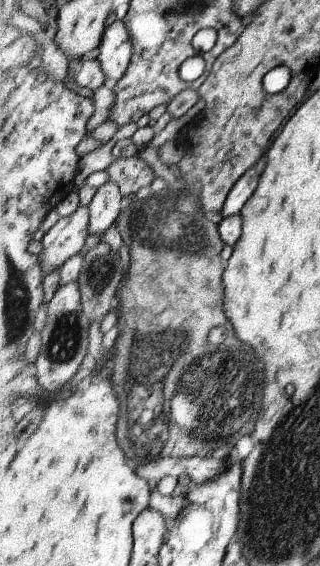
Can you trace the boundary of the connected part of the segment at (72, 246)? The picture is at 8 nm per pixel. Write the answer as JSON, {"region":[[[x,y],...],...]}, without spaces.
{"region":[[[79,207],[47,233],[42,242],[45,250],[40,254],[46,274],[60,270],[74,255],[86,251],[91,219],[90,207]]]}

